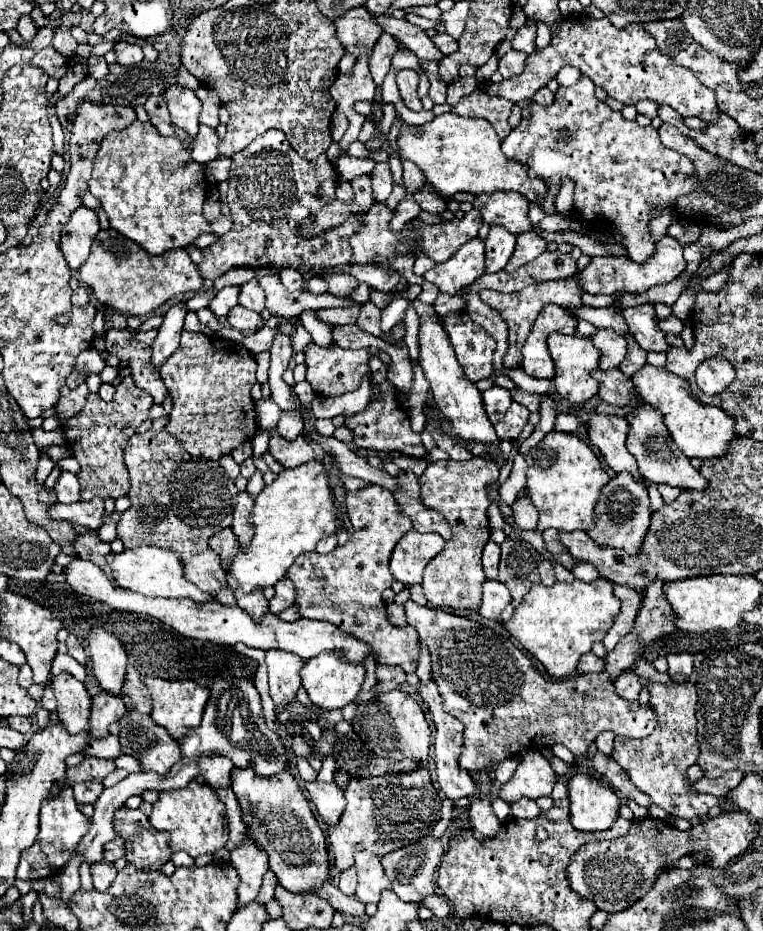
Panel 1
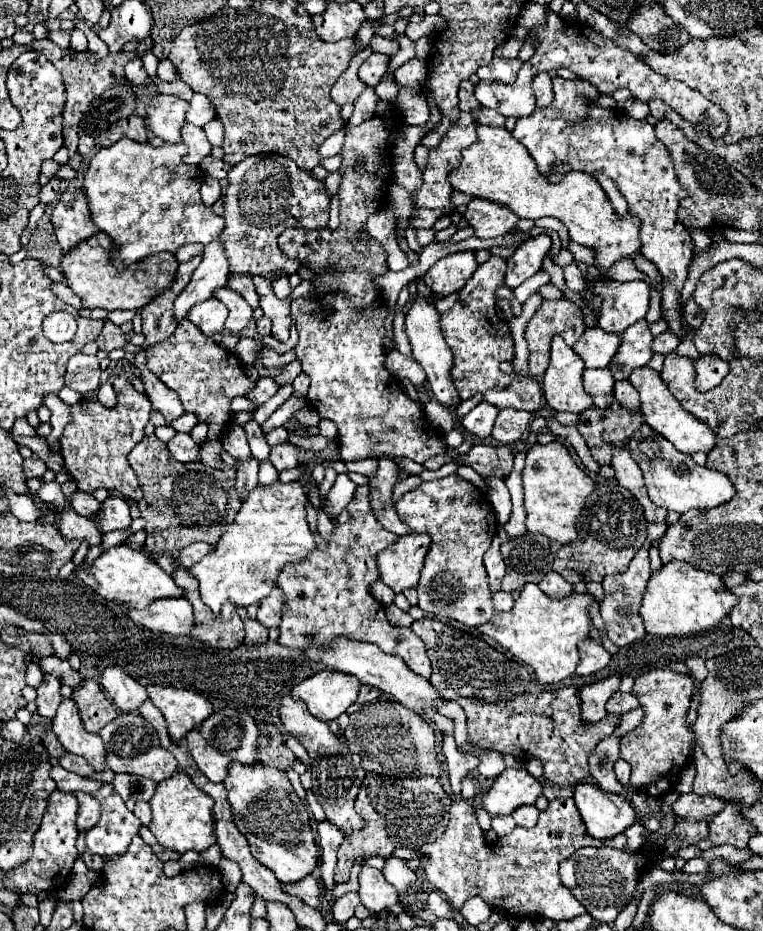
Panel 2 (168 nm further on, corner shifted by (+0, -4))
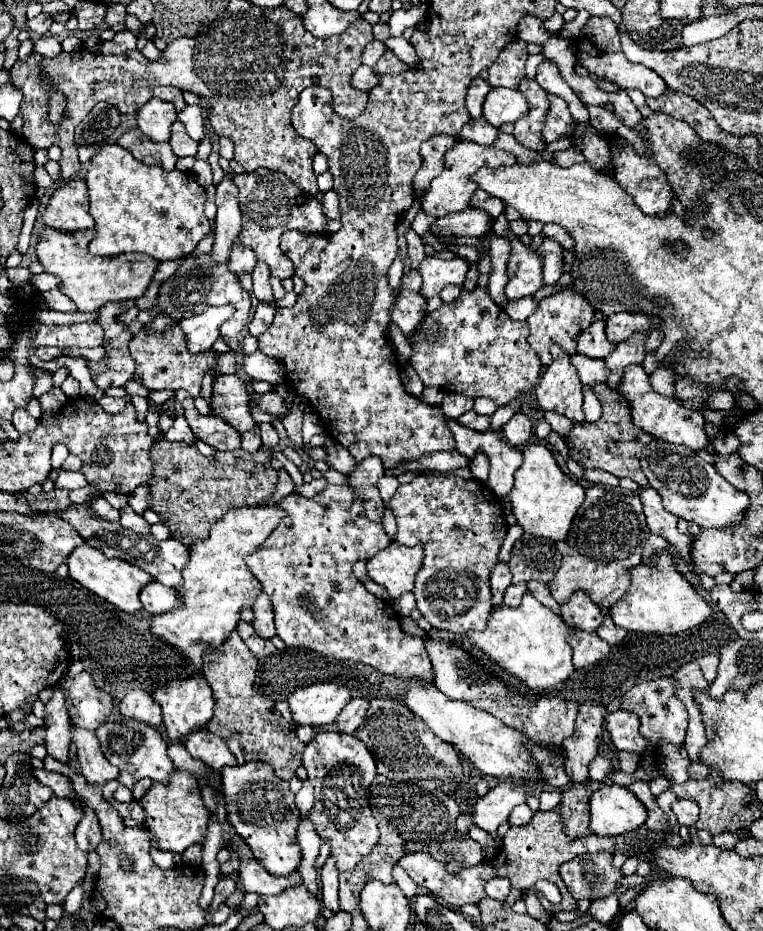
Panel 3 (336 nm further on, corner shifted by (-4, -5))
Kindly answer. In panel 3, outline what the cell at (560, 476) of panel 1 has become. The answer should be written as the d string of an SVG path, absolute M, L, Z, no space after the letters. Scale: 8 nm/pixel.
M544 444L526 446L524 464L516 470L514 488L510 492L512 514L516 518L516 524L520 524L524 532L534 536L546 536L554 542L566 540L570 524L582 500L584 500L584 486L566 476L558 468L554 456Z

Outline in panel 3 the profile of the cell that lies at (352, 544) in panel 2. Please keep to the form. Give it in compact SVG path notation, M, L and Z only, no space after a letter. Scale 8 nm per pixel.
M328 484L312 500L290 494L282 498L280 508L284 510L280 524L272 530L268 540L264 540L260 550L246 558L246 566L252 576L260 580L262 592L268 594L274 608L276 632L286 642L286 646L308 648L336 660L362 662L380 670L382 674L392 674L398 678L432 680L434 670L424 640L402 632L394 606L370 594L364 584L352 574L352 564L356 560L368 560L392 542L386 536L382 524L370 522L364 516L364 508L352 488Z

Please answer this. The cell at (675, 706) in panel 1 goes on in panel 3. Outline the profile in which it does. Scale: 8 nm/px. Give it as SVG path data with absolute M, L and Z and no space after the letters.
M660 678L660 680L644 682L644 684L638 684L638 686L630 688L622 696L620 708L626 710L626 712L638 714L638 718L642 722L640 732L652 742L652 746L656 746L658 740L666 740L674 746L684 744L686 726L688 726L688 712L686 712L684 704L674 696L674 680L672 678Z

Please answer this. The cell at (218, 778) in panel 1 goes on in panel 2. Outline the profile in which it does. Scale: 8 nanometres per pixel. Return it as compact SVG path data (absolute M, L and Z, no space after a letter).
M190 731L186 735L188 749L198 765L198 769L212 781L212 783L222 783L228 775L230 759L226 755L220 755L214 747L210 747L198 731Z

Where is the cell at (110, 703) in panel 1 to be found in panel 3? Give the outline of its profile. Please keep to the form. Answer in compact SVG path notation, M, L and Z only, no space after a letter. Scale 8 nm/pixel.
M80 672L76 678L64 678L60 688L66 698L66 708L74 726L84 730L98 730L112 712L112 698L96 688L88 672Z

